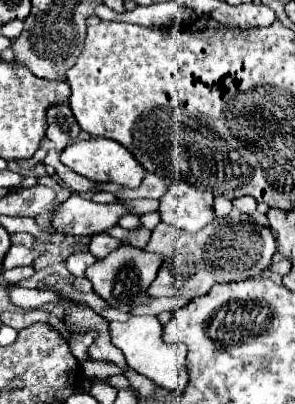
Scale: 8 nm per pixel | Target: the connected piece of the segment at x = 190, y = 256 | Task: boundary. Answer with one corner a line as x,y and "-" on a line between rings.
218,218
198,234
186,234
176,226
160,222
144,250
168,254
156,276
156,290
148,290
148,296
184,296
192,300
206,294
214,284
238,282
264,272
276,252
276,238
266,224
250,222
248,218

